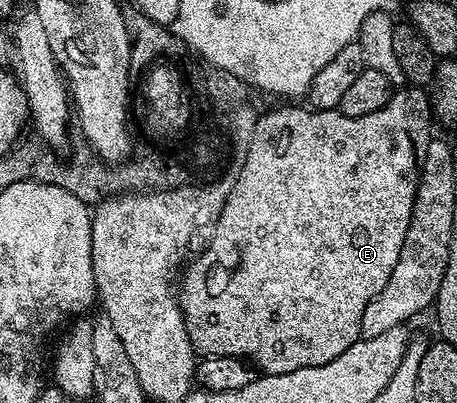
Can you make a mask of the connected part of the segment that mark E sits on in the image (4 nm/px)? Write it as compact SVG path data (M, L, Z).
M421 85L402 86L394 90L391 101L387 101L379 113L367 113L367 117L347 117L339 109L318 111L308 106L277 107L266 115L258 114L243 169L223 205L217 222L217 233L208 247L194 258L197 260L190 265L189 272L179 279L181 312L194 352L205 357L236 355L248 361L256 370L258 367L258 372L286 375L295 373L295 369L327 365L327 361L335 361L339 353L347 353L347 349L357 343L361 338L363 309L367 309L383 285L387 285L387 277L391 277L391 269L395 269L395 261L399 261L399 249L403 249L403 237L407 233L407 225L411 225L423 157L427 157L427 145L435 138L435 112L430 92L428 95L425 91L428 90Z

